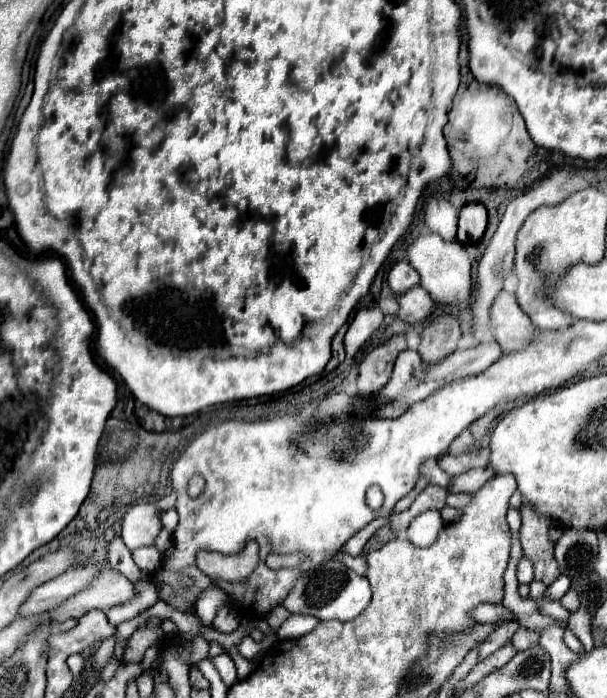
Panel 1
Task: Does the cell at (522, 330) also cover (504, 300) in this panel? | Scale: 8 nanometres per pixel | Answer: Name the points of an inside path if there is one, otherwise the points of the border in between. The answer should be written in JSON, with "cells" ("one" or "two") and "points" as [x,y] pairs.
{"cells":"one","points":[[508,315]]}

